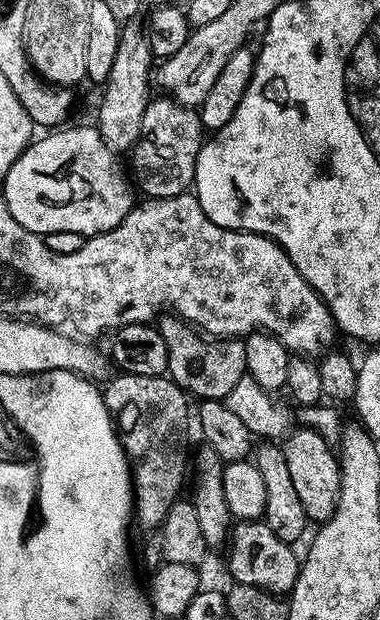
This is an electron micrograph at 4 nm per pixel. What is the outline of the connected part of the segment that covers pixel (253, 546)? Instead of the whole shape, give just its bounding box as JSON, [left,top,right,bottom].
[227,520,301,595]

